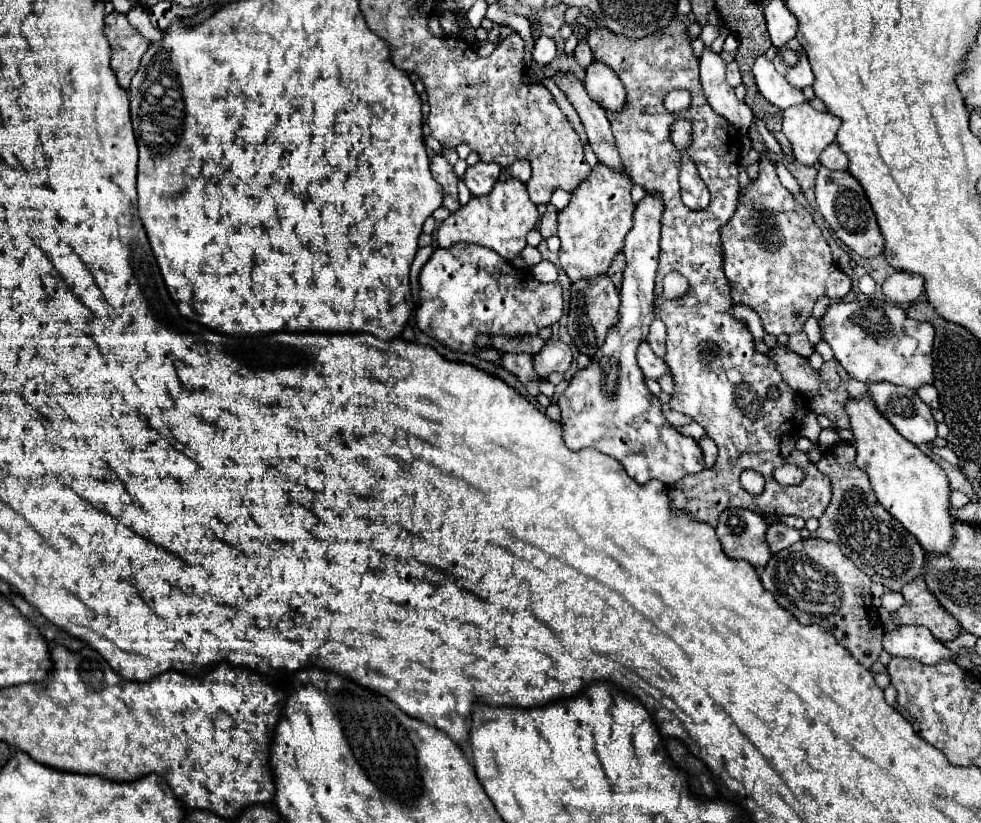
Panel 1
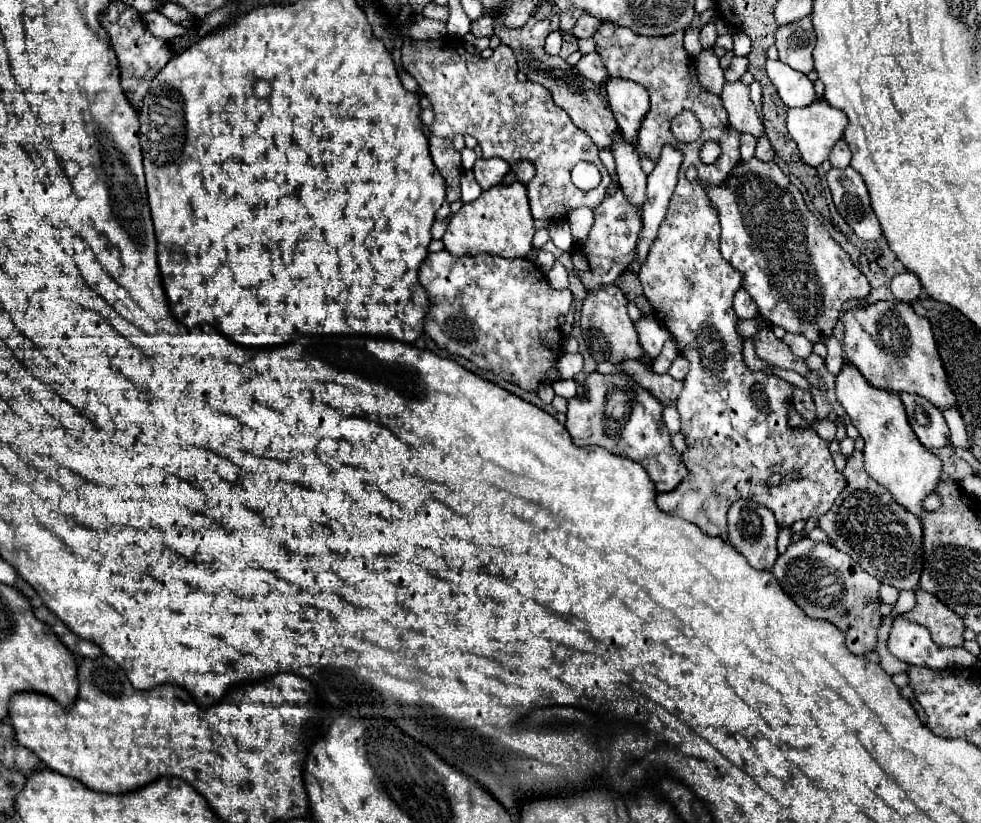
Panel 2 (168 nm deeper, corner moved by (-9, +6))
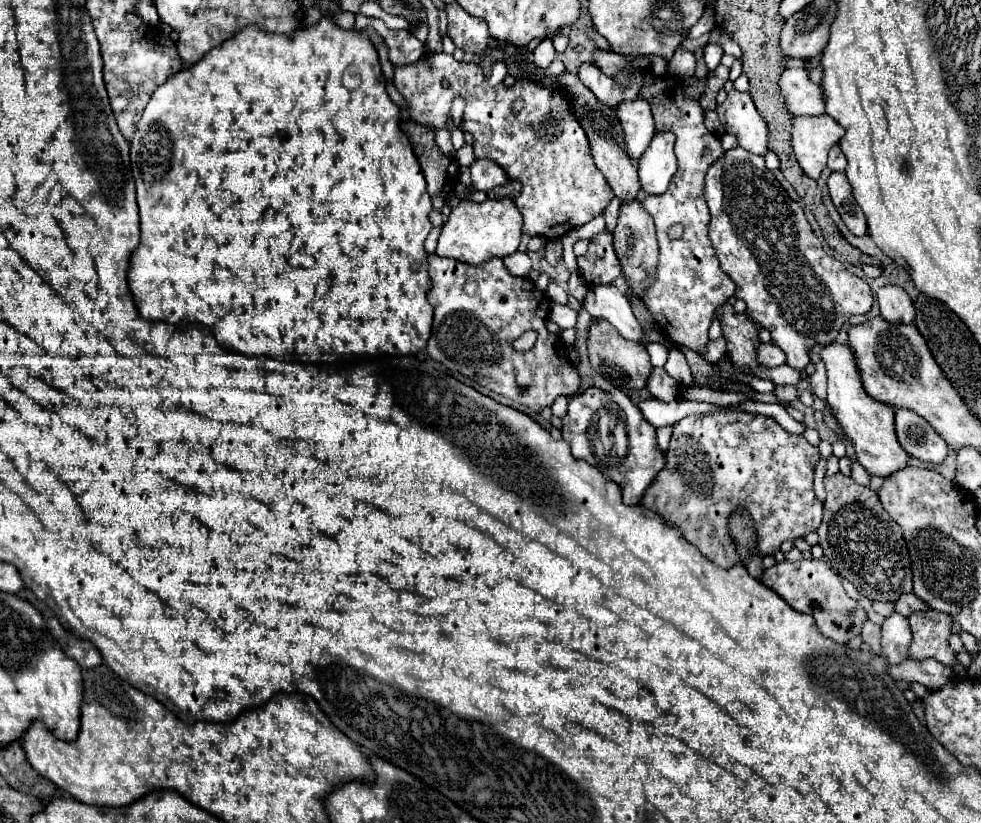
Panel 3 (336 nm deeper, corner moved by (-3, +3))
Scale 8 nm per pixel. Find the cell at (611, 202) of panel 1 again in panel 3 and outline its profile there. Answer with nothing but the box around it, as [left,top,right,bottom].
[578,231,622,285]

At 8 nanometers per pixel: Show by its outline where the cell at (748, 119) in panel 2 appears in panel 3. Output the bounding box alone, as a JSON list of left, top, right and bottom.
[716,91,768,155]

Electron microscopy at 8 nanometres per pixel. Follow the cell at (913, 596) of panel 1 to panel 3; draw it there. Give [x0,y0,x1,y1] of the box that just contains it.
[910,611,962,669]

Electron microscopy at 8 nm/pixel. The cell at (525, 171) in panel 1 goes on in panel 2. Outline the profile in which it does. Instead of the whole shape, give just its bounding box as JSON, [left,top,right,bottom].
[515,160,535,185]

